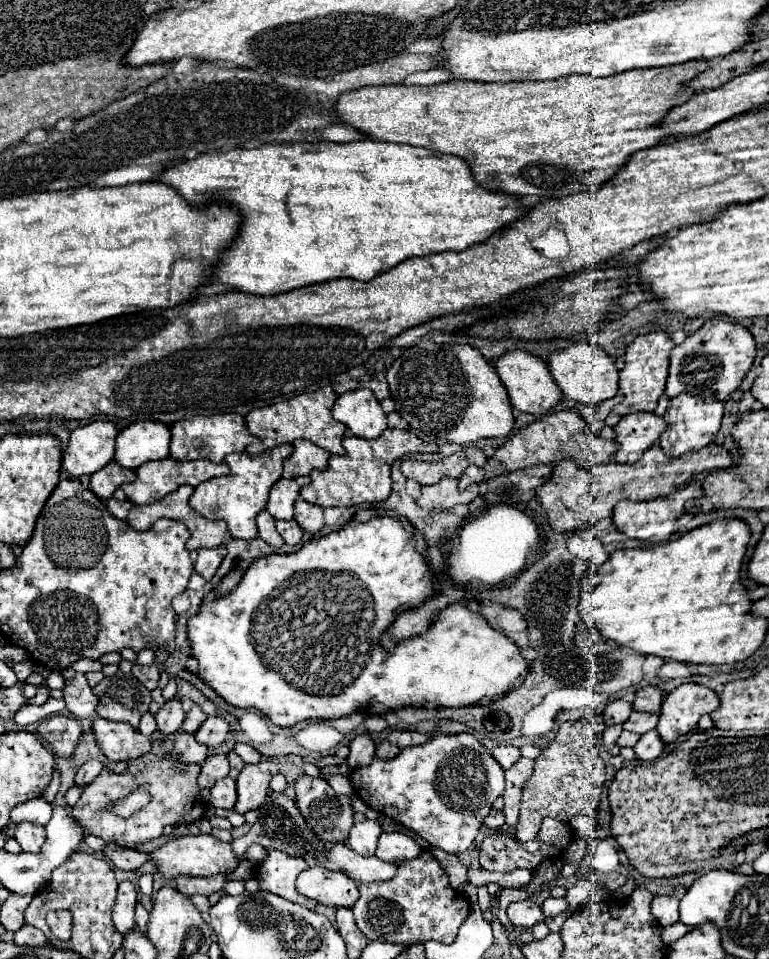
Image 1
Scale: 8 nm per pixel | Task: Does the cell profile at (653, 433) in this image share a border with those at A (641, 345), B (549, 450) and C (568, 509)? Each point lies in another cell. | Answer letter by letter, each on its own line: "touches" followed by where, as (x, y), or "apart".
A: touches (637, 411)
B: touches (617, 450)
C: touches (637, 460)

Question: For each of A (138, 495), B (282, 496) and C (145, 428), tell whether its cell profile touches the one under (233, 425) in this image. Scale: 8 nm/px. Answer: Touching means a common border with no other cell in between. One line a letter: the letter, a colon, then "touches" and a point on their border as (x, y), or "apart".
A: touches (195, 460)
B: apart
C: touches (170, 440)

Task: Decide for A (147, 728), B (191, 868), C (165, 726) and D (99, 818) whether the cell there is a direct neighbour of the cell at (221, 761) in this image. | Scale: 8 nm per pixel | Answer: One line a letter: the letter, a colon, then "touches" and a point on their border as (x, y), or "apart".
A: apart
B: apart
C: apart
D: touches (198, 777)

